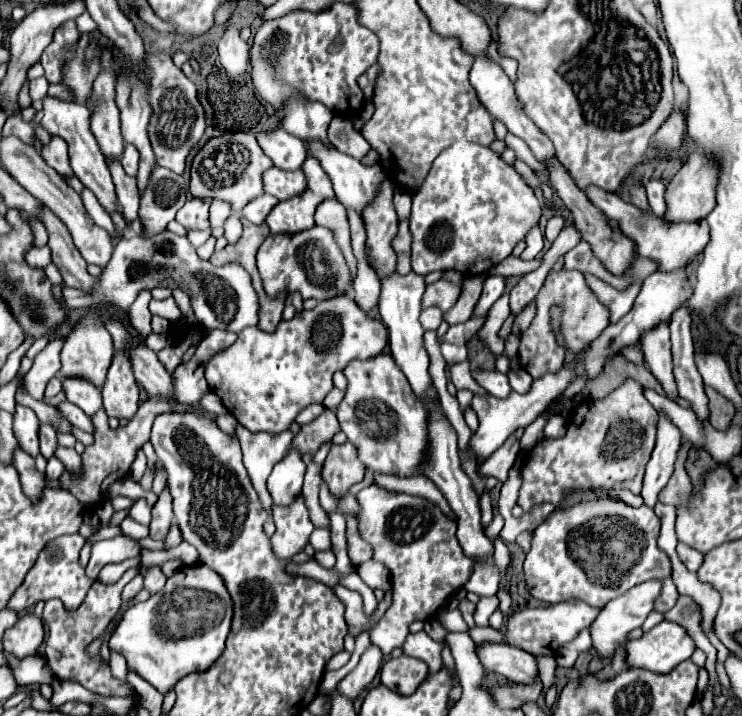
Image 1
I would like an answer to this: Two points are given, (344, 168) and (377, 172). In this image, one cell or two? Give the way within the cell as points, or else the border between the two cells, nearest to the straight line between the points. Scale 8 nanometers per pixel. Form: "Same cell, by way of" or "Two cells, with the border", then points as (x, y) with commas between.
Same cell, by way of (360, 171)

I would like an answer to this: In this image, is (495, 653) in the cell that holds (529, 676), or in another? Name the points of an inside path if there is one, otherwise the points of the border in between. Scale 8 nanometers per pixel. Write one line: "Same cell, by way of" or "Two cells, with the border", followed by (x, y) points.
Same cell, by way of (525, 677)

